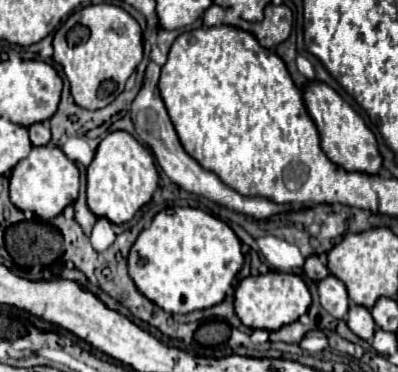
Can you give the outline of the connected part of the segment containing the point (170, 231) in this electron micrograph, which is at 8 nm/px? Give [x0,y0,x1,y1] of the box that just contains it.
[128,207,244,315]

